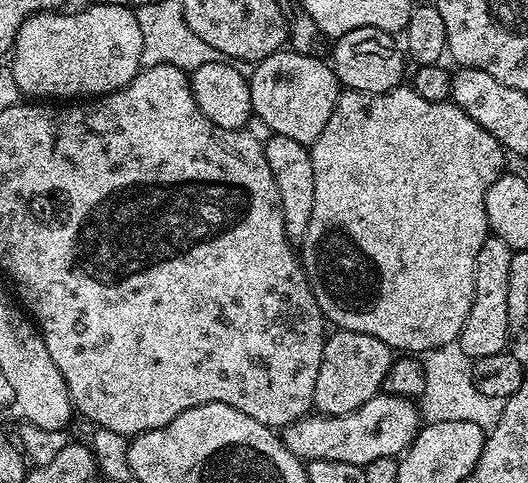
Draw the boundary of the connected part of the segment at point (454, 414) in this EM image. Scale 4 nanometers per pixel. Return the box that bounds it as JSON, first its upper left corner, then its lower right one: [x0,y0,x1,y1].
[420,341,506,432]

